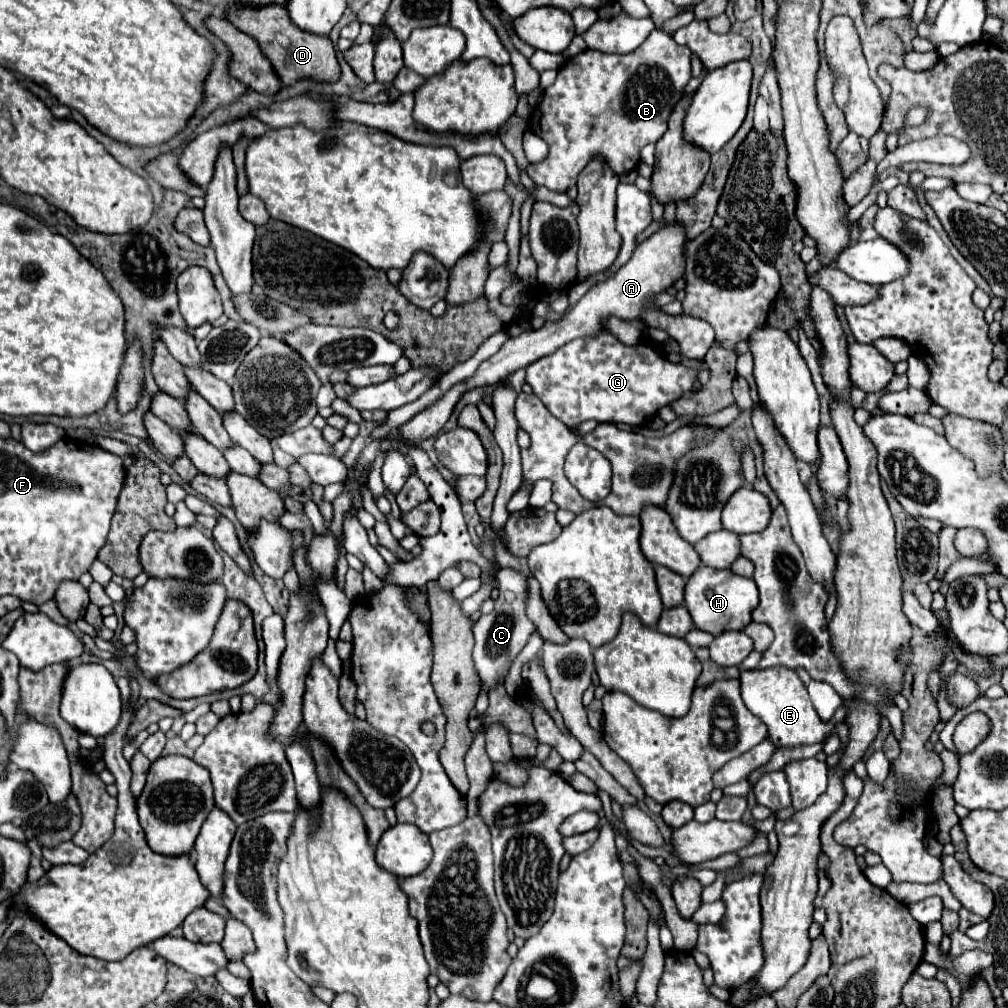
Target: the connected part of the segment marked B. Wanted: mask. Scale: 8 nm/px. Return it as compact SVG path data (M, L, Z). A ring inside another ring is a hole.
M654 30L646 42L630 54L602 54L596 50L584 50L572 56L560 70L556 82L544 90L542 102L536 106L528 120L532 132L536 132L548 144L548 156L526 168L528 176L536 186L546 186L554 192L566 192L576 186L578 174L584 166L600 156L620 176L634 170L640 162L640 150L646 144L656 144L666 132L666 122L680 100L690 80L690 50L678 46L672 36Z

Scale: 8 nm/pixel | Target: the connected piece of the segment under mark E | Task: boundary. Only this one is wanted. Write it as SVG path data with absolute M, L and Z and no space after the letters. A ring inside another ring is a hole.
M772 666L770 670L742 668L740 682L742 682L742 700L746 708L768 726L768 734L776 746L822 742L834 732L834 726L846 717L846 708L842 705L828 722L822 720L810 702L804 682L798 678L794 670L786 670L786 666Z

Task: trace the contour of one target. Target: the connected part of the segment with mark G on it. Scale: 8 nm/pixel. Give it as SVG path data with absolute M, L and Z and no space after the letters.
M610 332L576 338L526 368L526 382L532 386L534 394L574 436L580 436L578 424L586 420L646 426L662 406L690 392L694 378L694 370L684 364L668 362L662 350L650 344L638 348L624 346Z

